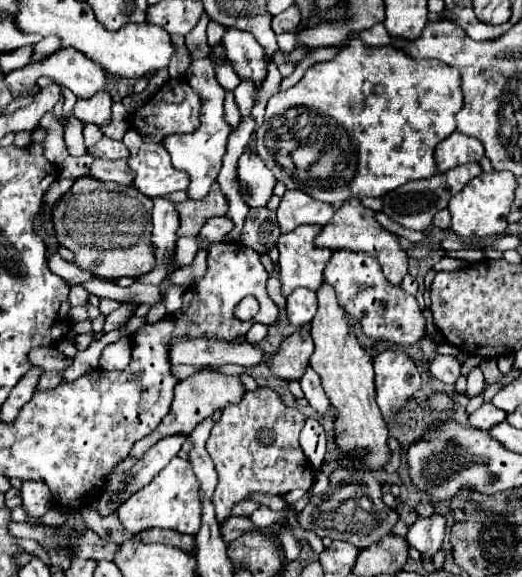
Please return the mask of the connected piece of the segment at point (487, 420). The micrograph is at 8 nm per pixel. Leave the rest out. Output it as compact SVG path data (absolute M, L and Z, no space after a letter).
M482 404L478 410L474 410L474 412L468 416L468 422L470 422L470 426L474 426L474 428L490 430L494 424L502 422L504 418L506 418L506 412L504 412L504 410L498 410L494 404Z

